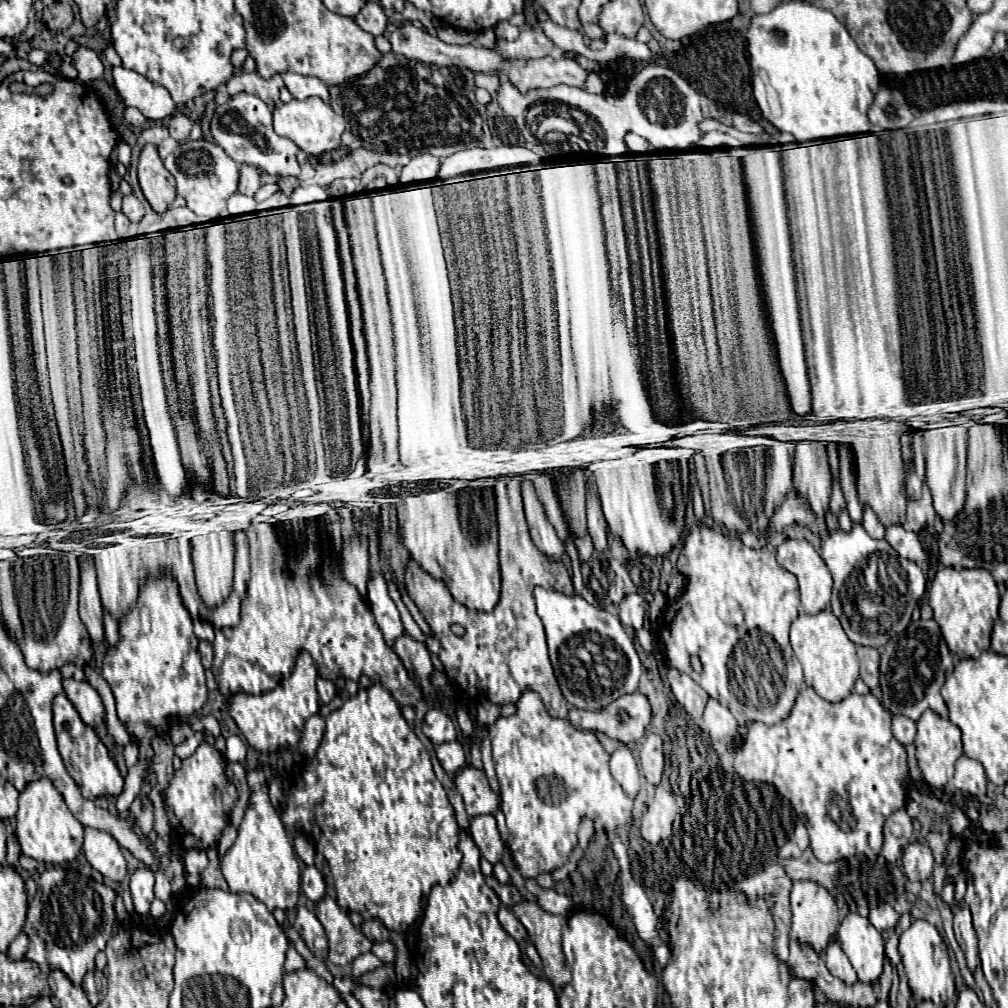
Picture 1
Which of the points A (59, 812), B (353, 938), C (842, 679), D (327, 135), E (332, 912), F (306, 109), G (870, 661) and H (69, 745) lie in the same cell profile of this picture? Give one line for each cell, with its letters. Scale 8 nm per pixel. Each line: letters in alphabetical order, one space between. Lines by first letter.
A
B E
C
D F
G
H

